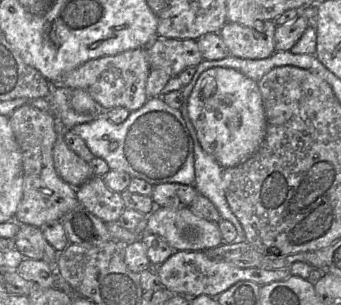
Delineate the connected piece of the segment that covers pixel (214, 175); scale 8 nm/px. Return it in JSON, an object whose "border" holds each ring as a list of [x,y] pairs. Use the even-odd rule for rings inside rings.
{"border":[[[194,139],[194,187],[199,194],[207,197],[217,208],[221,219],[230,221],[238,233],[236,241],[244,241],[244,230],[232,212],[224,190],[223,167],[204,151],[198,139]]]}

